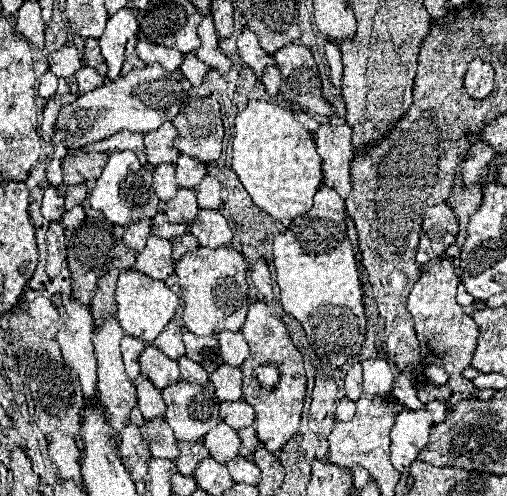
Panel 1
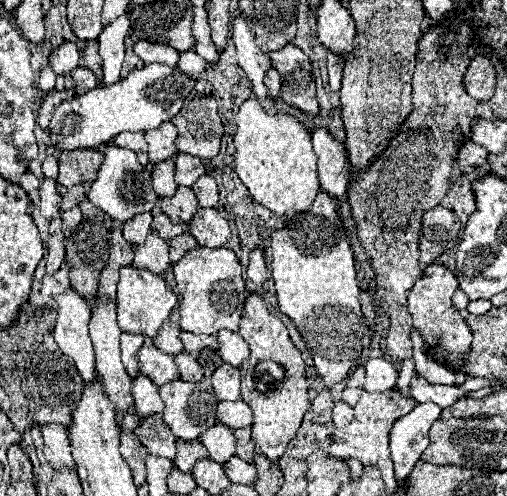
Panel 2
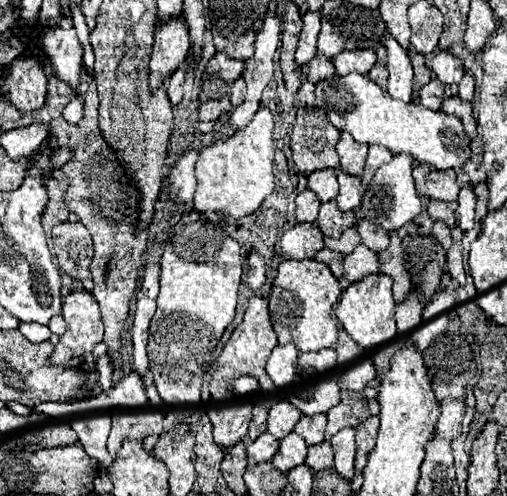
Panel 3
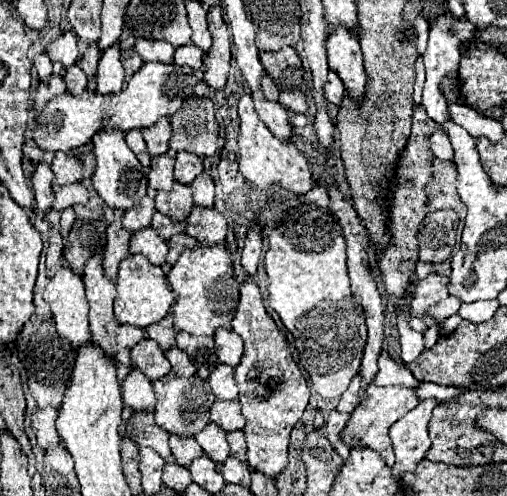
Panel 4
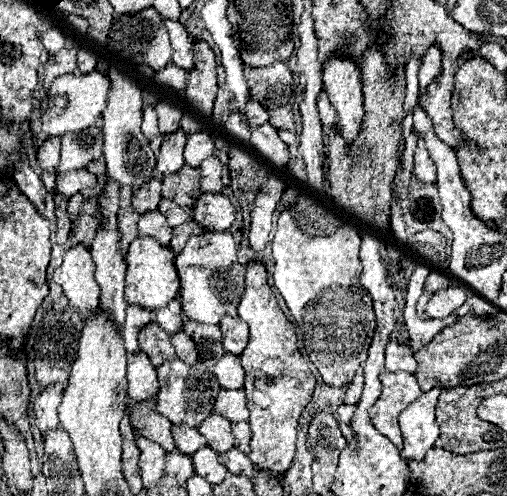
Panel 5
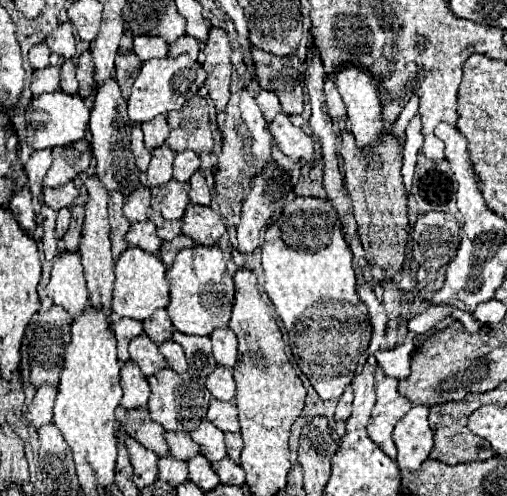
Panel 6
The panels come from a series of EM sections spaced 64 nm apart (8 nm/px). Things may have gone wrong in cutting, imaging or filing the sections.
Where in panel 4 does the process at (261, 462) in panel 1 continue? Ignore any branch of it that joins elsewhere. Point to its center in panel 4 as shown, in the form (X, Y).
(265, 489)

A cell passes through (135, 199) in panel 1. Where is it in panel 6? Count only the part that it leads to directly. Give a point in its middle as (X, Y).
(115, 165)

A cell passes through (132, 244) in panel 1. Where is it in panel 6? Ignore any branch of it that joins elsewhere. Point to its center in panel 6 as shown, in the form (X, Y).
(137, 208)

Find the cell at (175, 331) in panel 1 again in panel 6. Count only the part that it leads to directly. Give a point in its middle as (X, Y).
(160, 329)

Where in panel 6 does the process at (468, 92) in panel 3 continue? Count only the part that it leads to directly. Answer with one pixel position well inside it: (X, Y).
(39, 56)

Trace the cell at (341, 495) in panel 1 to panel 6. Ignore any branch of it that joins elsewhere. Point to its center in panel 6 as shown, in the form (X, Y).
(316, 447)

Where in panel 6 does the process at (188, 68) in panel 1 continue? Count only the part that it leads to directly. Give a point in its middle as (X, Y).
(187, 45)

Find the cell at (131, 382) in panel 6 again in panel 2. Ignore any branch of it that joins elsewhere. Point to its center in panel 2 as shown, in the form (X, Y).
(148, 403)

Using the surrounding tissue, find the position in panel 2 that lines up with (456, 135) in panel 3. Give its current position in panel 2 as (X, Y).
(56, 119)

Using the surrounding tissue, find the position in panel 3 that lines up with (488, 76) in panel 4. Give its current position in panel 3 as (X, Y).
(21, 84)

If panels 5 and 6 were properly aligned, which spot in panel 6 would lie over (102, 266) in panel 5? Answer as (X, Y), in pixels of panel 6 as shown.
(91, 282)

